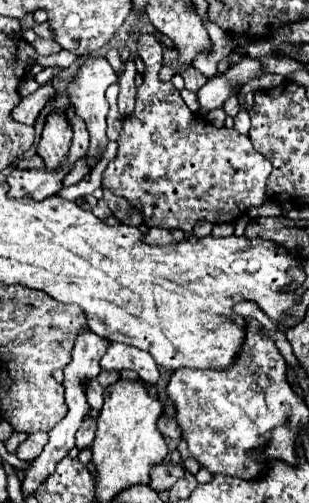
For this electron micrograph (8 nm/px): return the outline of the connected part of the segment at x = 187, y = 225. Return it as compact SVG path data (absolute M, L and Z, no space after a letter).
M140 34L138 54L146 66L142 74L144 82L136 88L134 112L122 118L122 130L116 140L118 152L104 170L102 184L114 196L126 198L136 210L140 210L144 224L182 230L186 240L194 236L194 226L198 222L232 222L250 208L262 206L266 202L266 178L270 174L270 162L254 150L248 136L236 132L234 128L216 128L204 116L192 114L172 82L162 82L158 78L162 68L162 44L154 34Z

